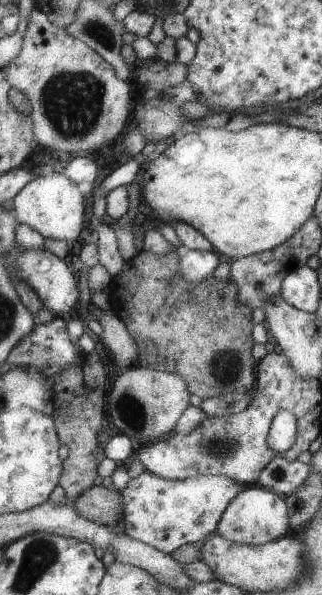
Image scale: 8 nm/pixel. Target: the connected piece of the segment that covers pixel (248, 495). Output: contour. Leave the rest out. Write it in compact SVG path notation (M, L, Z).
M250 485L231 502L225 511L219 532L229 540L240 545L264 545L281 539L291 528L290 505L279 493L273 492L263 485Z

